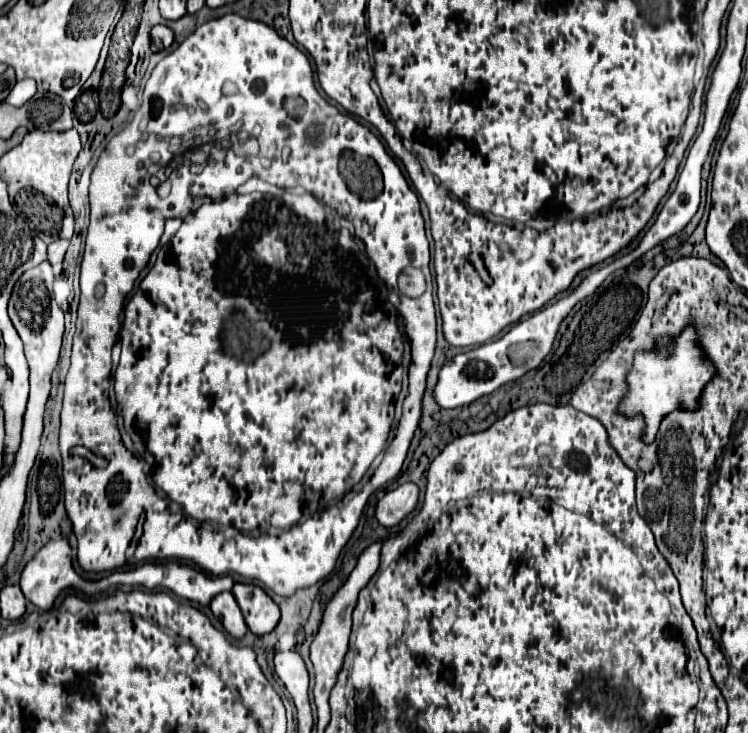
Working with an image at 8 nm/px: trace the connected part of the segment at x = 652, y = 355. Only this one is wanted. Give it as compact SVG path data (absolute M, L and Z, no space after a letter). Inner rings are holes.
M686 325L678 337L656 337L654 341L654 349L652 351L638 351L634 355L634 365L632 369L626 373L626 395L624 399L620 401L618 405L618 413L622 417L638 417L642 415L644 419L644 429L642 429L642 435L640 435L640 441L650 445L654 443L656 439L656 433L658 433L658 427L662 423L662 419L666 415L670 415L672 411L698 411L698 405L700 405L700 395L702 395L702 389L706 387L706 383L710 383L716 375L716 367L712 365L710 357L706 353L702 353L702 345L698 341L698 333L692 325Z

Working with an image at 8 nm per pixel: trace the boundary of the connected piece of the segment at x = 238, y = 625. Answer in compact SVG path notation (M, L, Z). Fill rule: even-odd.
M228 591L226 593L218 593L210 601L210 609L212 609L214 617L220 617L224 629L230 635L242 637L248 631L248 627L244 623L244 617L240 613L240 607L238 607L238 603L236 603L236 599L234 599L232 593L228 593Z

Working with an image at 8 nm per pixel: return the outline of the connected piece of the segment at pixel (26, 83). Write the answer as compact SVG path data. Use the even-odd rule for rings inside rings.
M24 79L24 81L18 81L10 95L6 97L6 103L14 105L14 107L22 107L24 103L28 103L36 93L36 81L30 81L30 79Z

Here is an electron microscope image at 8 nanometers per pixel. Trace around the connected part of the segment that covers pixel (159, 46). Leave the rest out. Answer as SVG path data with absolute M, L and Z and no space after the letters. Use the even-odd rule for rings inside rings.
M156 25L150 32L152 52L159 52L168 49L174 41L173 31L165 25Z

